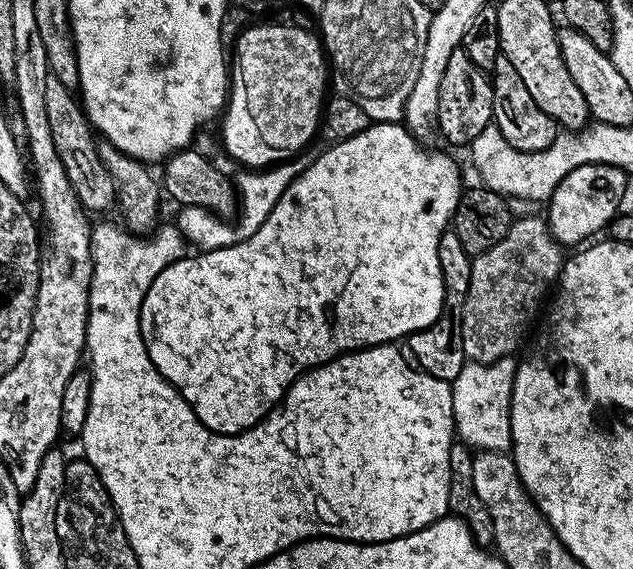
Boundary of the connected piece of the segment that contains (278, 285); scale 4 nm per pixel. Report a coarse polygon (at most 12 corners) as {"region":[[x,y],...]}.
{"region":[[331,143],[140,310],[196,418],[435,324],[457,162]]}

